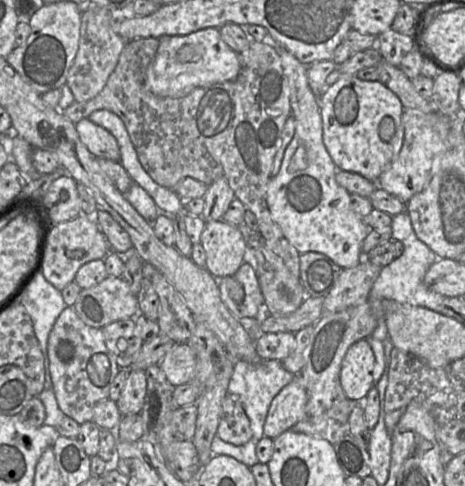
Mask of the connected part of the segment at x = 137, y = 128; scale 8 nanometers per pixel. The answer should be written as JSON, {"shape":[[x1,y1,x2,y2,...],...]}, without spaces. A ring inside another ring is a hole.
{"shape":[[140,38,127,42,115,69,99,94,86,102,74,101,61,112,74,124,88,118,96,110,105,109,113,112,123,121,142,167,156,183,173,190,181,180,193,178,209,187,223,176,221,156,234,118,235,83,226,81,199,87,180,98,156,96,145,87,144,81,158,46,158,38]]}

